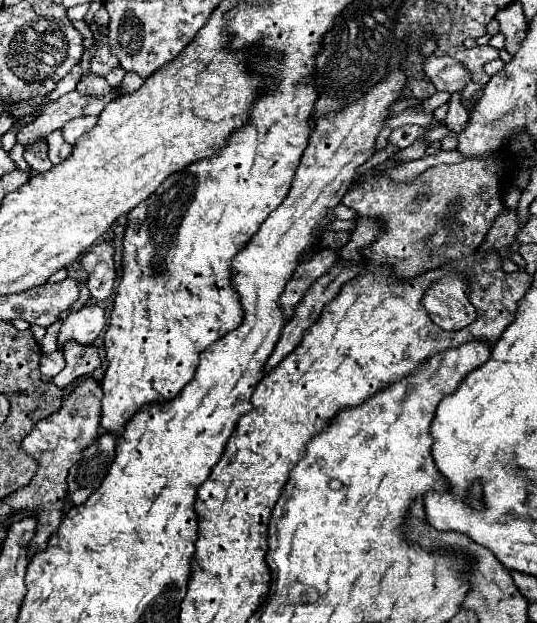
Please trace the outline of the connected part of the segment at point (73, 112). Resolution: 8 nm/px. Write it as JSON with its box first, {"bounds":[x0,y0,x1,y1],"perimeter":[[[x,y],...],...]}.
{"bounds":[17,91,115,147],"perimeter":[[[71,91],[63,97],[59,97],[57,101],[49,103],[35,121],[25,125],[17,133],[17,143],[27,147],[27,145],[37,143],[39,139],[47,139],[49,133],[61,129],[71,119],[77,119],[83,115],[99,115],[103,111],[103,107],[113,99],[115,99],[115,95],[85,97],[85,95],[79,95],[77,91]]]}

